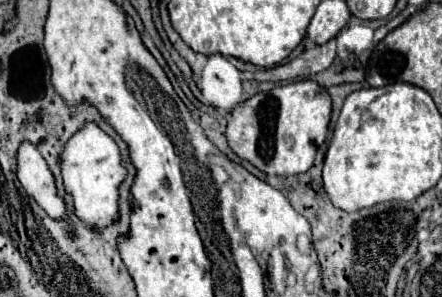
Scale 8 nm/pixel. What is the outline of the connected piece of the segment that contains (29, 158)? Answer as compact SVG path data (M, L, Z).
M21 142L17 150L17 178L25 192L35 198L51 218L65 216L65 202L57 196L53 174L31 142Z

